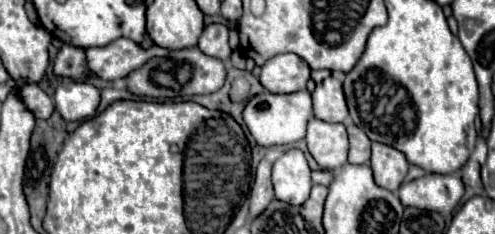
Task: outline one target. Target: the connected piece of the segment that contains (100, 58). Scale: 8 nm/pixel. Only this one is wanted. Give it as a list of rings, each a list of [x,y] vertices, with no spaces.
[[[116,38],[114,42],[100,48],[86,48],[88,68],[102,80],[118,80],[126,78],[128,72],[146,64],[152,56],[168,56],[169,50],[160,46],[152,46],[144,50],[136,42],[128,38]]]

